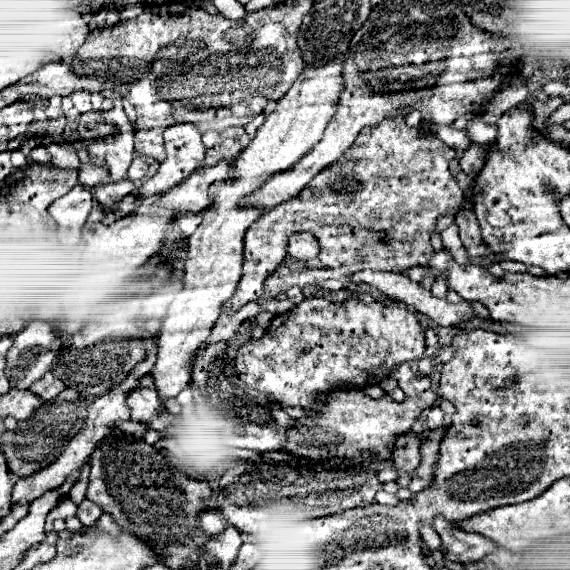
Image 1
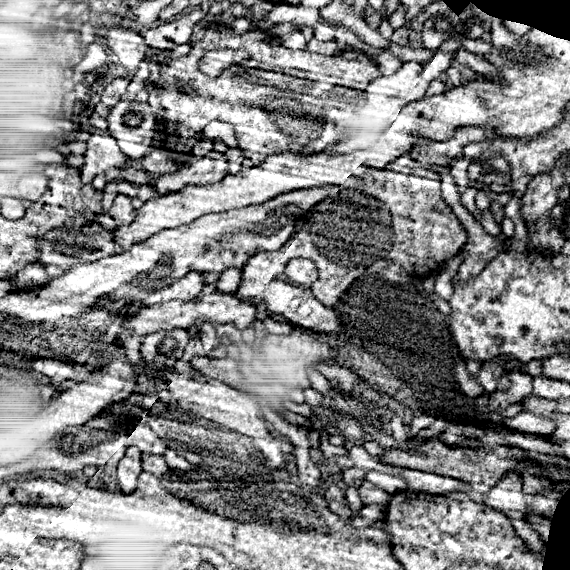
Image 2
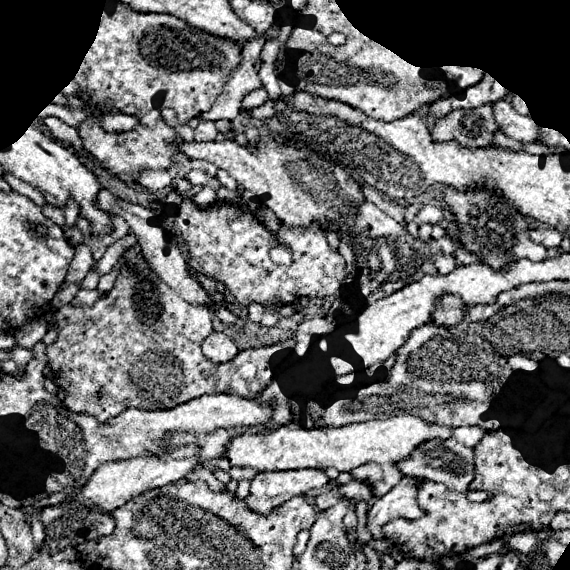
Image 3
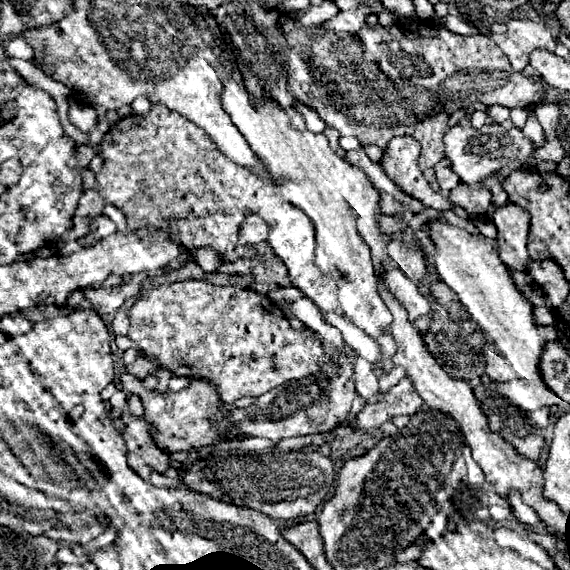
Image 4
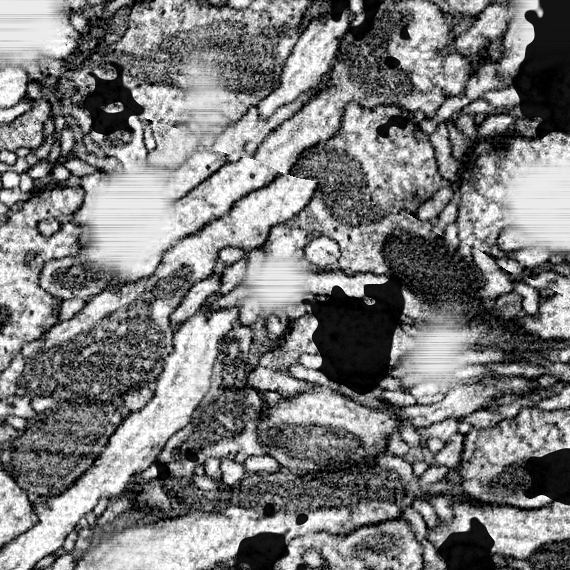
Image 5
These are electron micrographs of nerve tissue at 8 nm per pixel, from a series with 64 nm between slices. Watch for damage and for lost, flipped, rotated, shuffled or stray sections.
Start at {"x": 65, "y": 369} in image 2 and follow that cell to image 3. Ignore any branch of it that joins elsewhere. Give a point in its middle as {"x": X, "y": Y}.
{"x": 449, "y": 313}

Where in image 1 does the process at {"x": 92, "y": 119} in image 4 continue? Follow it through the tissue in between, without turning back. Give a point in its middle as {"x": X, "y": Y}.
{"x": 483, "y": 135}

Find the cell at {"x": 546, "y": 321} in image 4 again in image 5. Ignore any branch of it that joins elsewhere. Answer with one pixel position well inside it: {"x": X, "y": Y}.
{"x": 69, "y": 309}

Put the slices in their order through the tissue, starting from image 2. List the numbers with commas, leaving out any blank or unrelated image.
2, 5, 3, 1, 4

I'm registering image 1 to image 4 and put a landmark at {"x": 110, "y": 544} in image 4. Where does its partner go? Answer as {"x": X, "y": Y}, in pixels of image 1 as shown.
{"x": 444, "y": 557}

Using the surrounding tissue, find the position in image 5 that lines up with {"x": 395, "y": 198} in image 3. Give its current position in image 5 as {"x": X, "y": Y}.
{"x": 252, "y": 473}

